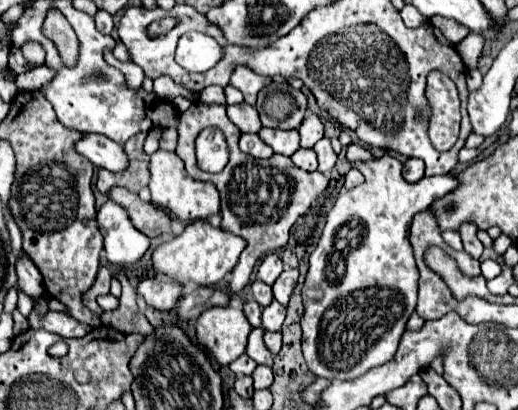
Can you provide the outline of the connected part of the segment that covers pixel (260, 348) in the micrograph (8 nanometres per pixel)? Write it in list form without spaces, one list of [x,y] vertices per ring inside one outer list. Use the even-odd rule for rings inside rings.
[[[253,328],[249,334],[249,344],[247,344],[247,354],[249,358],[253,358],[257,364],[263,366],[271,366],[273,364],[273,354],[267,350],[265,342],[263,342],[263,328]]]

